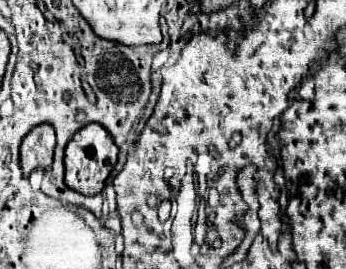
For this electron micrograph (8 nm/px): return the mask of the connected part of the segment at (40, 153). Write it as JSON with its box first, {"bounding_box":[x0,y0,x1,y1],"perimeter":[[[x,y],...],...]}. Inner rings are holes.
{"bounding_box":[21,125,55,177],"perimeter":[[[37,125],[21,143],[21,171],[29,177],[35,169],[49,169],[53,163],[55,131],[51,125]]]}

